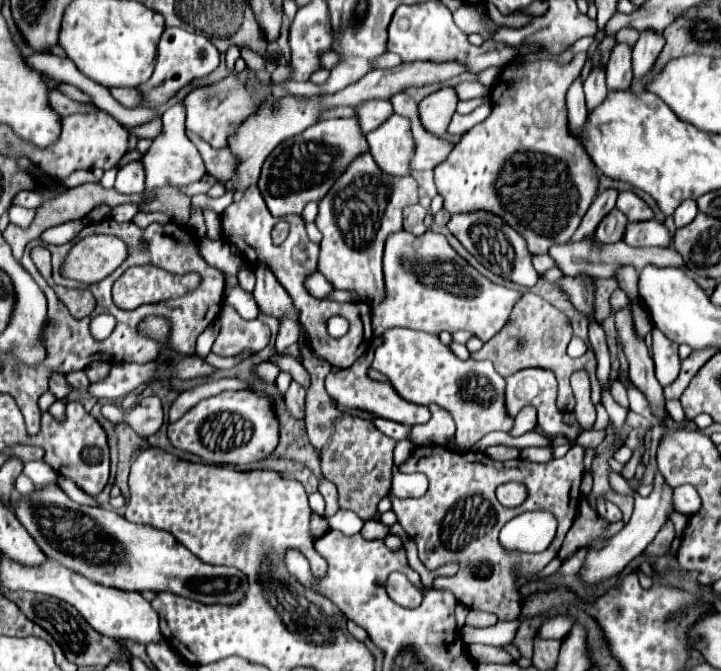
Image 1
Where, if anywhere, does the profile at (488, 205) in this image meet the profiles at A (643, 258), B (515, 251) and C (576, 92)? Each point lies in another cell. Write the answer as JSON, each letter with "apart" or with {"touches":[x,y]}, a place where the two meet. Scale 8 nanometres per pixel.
{"A":{"touches":[557,243]},"B":{"touches":[502,220]},"C":{"touches":[565,99]}}

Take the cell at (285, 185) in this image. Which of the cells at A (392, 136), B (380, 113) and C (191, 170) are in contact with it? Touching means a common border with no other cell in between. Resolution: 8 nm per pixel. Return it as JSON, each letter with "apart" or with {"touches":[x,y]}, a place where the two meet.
{"A":{"touches":[367,142]},"B":{"touches":[359,125]},"C":"apart"}

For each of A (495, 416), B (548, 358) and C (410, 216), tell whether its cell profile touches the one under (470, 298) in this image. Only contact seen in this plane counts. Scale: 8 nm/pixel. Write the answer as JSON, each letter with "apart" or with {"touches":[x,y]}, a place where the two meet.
{"A":{"touches":[411,329]},"B":{"touches":[508,317]},"C":{"touches":[414,233]}}

